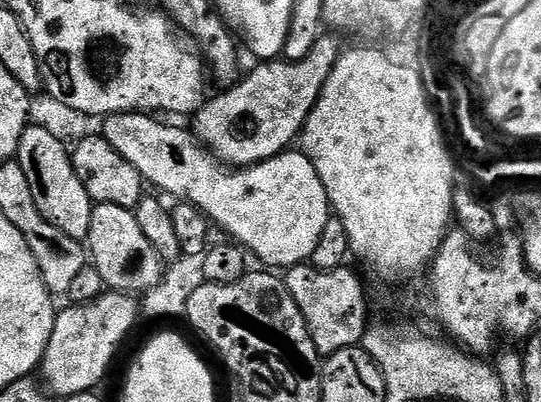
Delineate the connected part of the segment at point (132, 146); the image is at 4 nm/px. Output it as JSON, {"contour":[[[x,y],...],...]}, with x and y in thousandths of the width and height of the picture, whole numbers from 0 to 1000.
{"contour":[[[224,279],[187,301],[185,333],[203,356],[207,373],[251,413],[272,460],[287,458],[294,480],[309,478],[314,488],[329,488],[322,493],[331,500],[360,507],[383,547],[401,565],[405,557],[425,585],[420,590],[427,600],[445,609],[468,644],[471,637],[473,644],[486,647],[492,654],[486,659],[506,672],[527,672],[543,667],[549,657],[564,657],[579,639],[584,602],[591,602],[591,582],[599,582],[599,567],[614,542],[614,520],[604,475],[599,473],[599,453],[591,453],[584,413],[577,413],[562,381],[555,373],[530,373],[488,403],[468,408],[462,418],[434,418],[401,398],[357,326],[344,321],[342,328],[322,308],[298,308],[292,299],[298,296],[266,279]]]}

